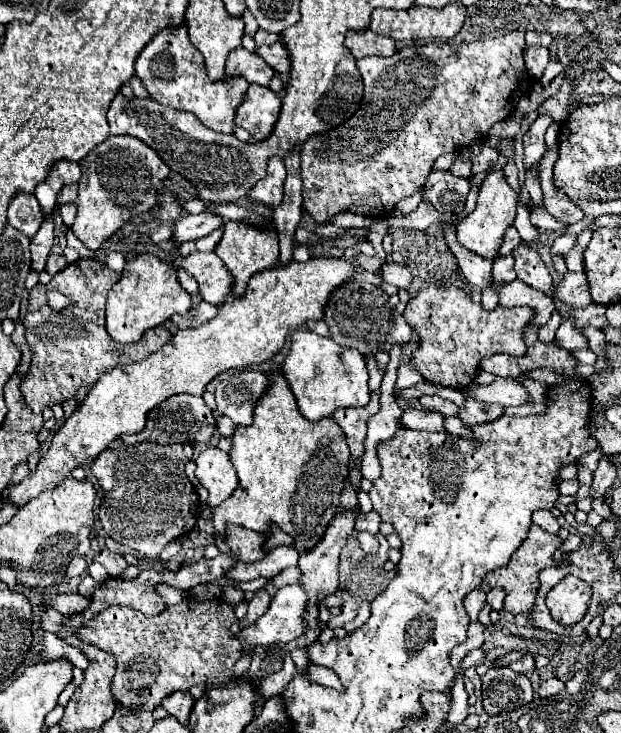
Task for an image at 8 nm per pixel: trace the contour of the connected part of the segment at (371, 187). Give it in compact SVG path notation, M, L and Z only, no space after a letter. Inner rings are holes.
M487 31L472 43L464 43L464 41L436 41L436 43L428 43L422 47L404 47L398 49L392 57L364 57L362 61L358 61L358 69L360 75L364 79L364 97L360 103L360 109L340 127L334 127L326 133L316 133L312 135L304 145L302 145L302 181L304 181L304 189L302 189L302 197L304 197L304 209L312 215L312 219L316 223L326 223L330 215L336 215L340 211L352 211L352 213L360 213L360 215L368 215L368 217L386 217L390 215L390 211L394 209L394 205L400 199L406 199L410 195L414 195L424 183L426 177L432 169L432 163L438 155L446 153L446 151L458 151L462 147L468 147L474 141L482 141L490 127L498 121L508 119L518 105L518 95L522 89L522 81L526 77L526 67L524 67L524 57L522 53L526 48L525 33L522 31L511 31L509 33L499 33L500 31L492 31L489 34Z

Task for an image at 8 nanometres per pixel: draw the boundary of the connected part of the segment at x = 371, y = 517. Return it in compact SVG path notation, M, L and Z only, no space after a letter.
M370 511L370 513L360 513L354 527L356 527L356 531L370 531L372 535L376 535L380 523L382 523L380 515L376 511Z

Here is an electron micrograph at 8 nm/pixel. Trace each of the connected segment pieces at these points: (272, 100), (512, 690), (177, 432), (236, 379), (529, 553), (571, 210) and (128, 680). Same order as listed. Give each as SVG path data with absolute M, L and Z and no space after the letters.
M250 83L242 103L238 105L234 123L244 127L254 137L254 141L262 141L274 129L280 107L282 101L272 89Z
M494 667L482 677L482 705L488 715L498 715L502 711L512 711L524 703L532 701L532 685L526 675L514 673L508 667Z
M172 395L170 399L156 405L146 419L146 427L136 435L122 435L122 445L134 445L142 441L154 441L154 443L208 443L212 431L216 427L214 413L206 407L202 397L194 395Z
M238 371L216 385L214 397L218 413L230 417L236 425L252 423L252 407L266 391L268 375L262 371Z
M532 525L530 527L530 533L528 537L524 539L524 543L518 547L518 551L512 555L510 563L496 569L496 571L490 571L482 581L488 583L492 589L502 589L506 591L506 599L504 599L504 607L502 611L506 613L512 613L512 615L518 615L518 613L524 613L524 615L530 615L530 611L534 609L534 599L536 599L536 591L538 591L538 585L540 585L540 579L538 579L538 573L544 569L544 567L566 567L570 565L570 553L564 553L560 563L554 561L554 555L556 551L560 549L562 545L562 539L558 535L552 535L552 533L546 533L544 529L540 529L538 525Z
M546 151L540 163L540 185L544 191L544 207L560 223L578 223L584 219L582 209L576 207L572 201L568 203L566 197L562 197L558 189L554 189L552 167L554 167L556 157L558 157L556 151Z
M186 597L182 603L168 605L154 617L146 617L130 607L108 607L102 611L102 617L90 621L90 643L110 651L116 657L118 669L112 681L112 693L116 701L130 709L152 711L172 691L188 691L192 685L208 681L224 683L232 677L234 665L242 655L242 643L230 633L230 627L236 621L238 619L234 615L234 607L220 597L208 601Z

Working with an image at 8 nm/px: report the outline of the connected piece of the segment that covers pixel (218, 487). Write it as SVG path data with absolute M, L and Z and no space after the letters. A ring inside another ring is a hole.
M208 447L198 455L196 477L210 493L208 495L210 507L216 507L222 501L226 501L238 485L236 469L230 463L228 453L220 451L218 447Z

